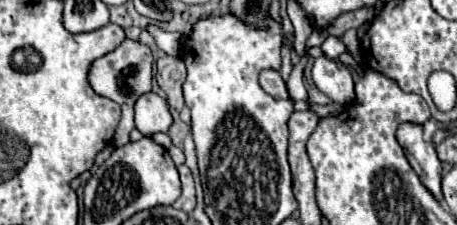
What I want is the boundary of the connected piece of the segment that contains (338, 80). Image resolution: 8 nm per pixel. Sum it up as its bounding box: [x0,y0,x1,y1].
[313,56,353,106]

